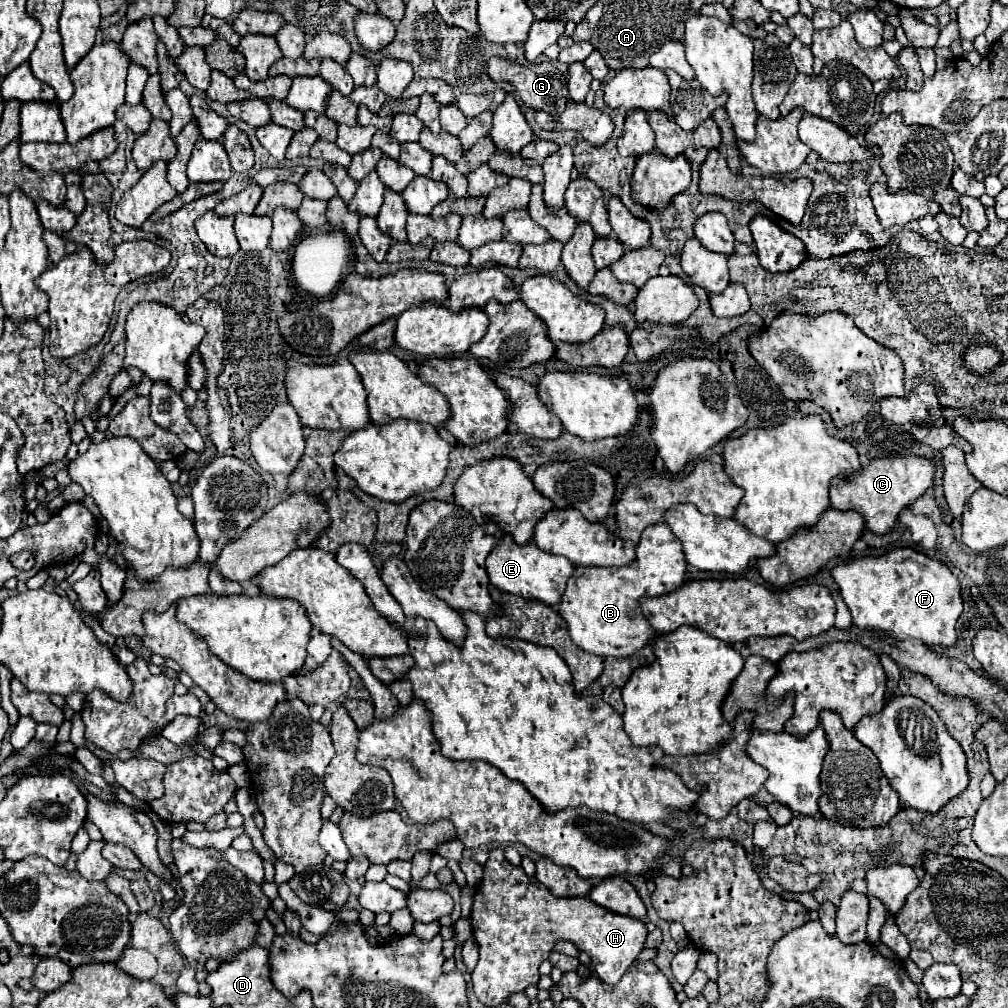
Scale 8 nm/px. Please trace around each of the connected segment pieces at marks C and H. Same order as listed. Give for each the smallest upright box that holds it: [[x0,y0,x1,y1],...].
[[829,457,933,535],[471,849,647,1005]]

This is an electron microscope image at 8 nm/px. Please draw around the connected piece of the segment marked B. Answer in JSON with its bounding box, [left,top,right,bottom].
[557,523,685,657]

